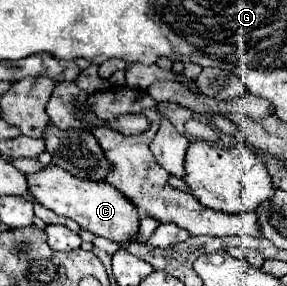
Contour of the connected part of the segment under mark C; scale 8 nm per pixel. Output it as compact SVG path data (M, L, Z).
M48 165L44 171L28 175L30 193L36 197L36 201L48 209L52 209L58 215L74 219L82 229L94 233L96 237L110 239L114 243L126 245L132 243L138 237L140 229L140 215L138 209L124 193L120 193L110 183L94 183L84 181L78 177L72 177L68 171Z

